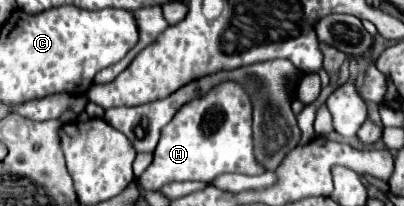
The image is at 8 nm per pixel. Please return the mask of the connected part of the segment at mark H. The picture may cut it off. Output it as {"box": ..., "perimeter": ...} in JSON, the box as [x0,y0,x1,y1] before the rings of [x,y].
{"box":[140,82,262,190],"perimeter":[[[236,82],[218,84],[204,98],[190,100],[170,124],[164,126],[160,142],[154,150],[152,164],[140,176],[146,190],[158,190],[168,182],[182,180],[214,180],[226,172],[262,174],[262,166],[254,158],[252,140],[252,105],[245,90]]]}

